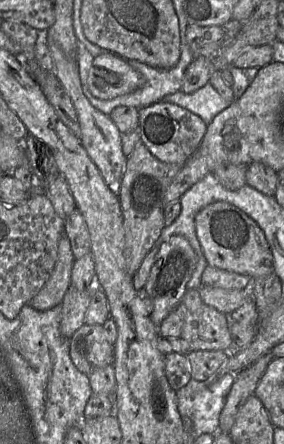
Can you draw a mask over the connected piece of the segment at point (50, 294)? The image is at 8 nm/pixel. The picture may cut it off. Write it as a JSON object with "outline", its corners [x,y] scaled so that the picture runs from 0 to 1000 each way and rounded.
{"outline":[[[222,527],[204,550],[204,579],[194,601],[144,653],[102,678],[134,700],[162,700],[218,685],[225,667],[250,644],[257,592],[268,583],[250,563],[246,543]]]}

